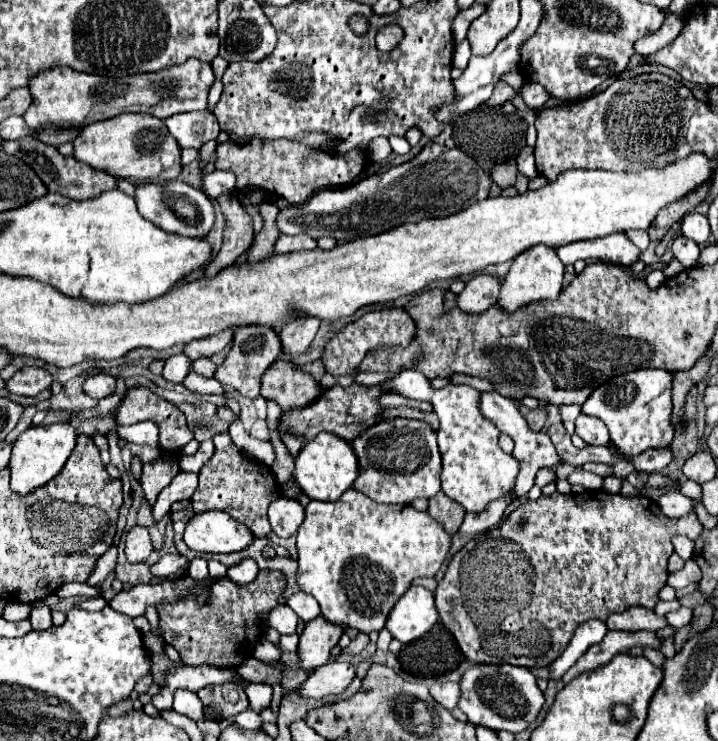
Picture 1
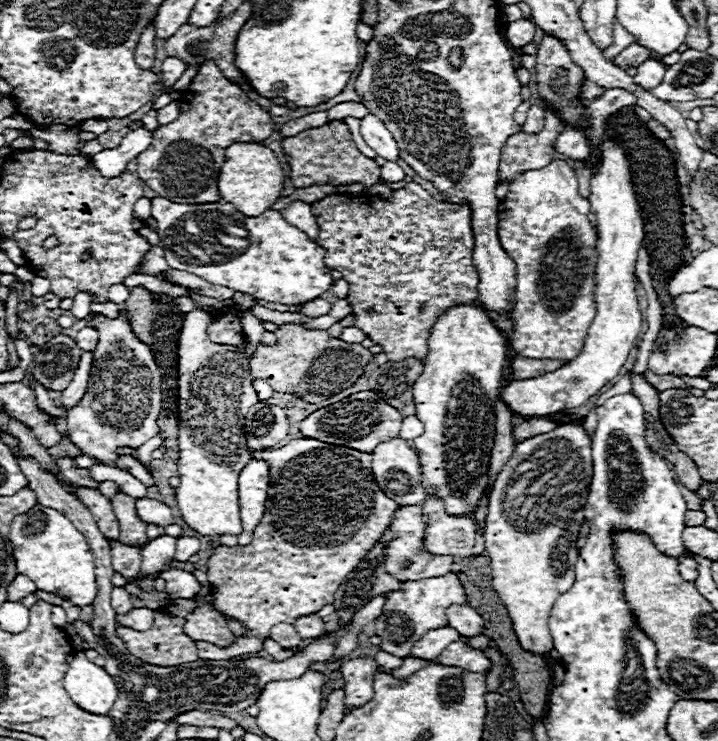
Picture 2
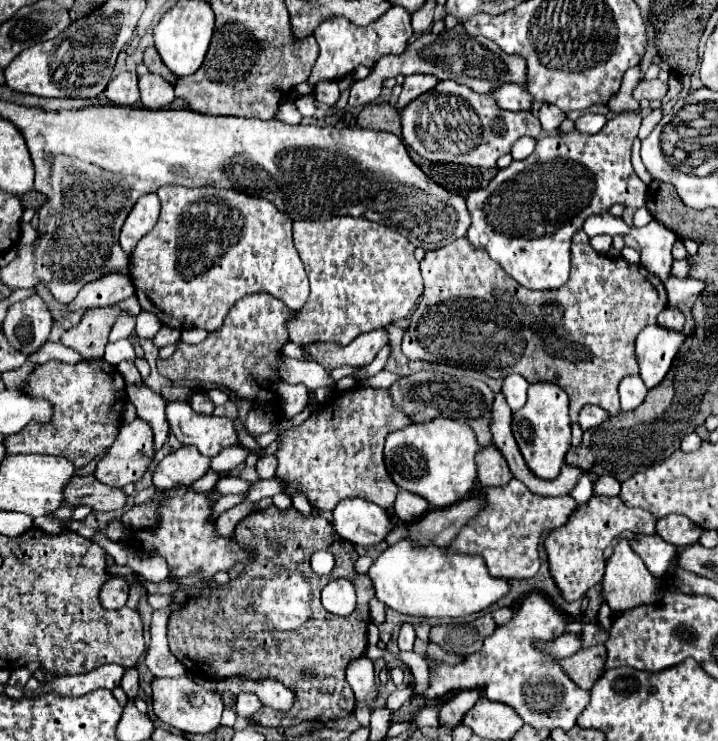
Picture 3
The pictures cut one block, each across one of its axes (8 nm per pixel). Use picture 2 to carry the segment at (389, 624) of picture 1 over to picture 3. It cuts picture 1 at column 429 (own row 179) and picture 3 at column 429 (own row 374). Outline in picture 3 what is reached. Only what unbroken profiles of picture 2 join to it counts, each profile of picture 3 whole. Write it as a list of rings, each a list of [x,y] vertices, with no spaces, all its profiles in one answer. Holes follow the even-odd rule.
[[[410,538],[390,544],[376,558],[368,576],[374,582],[378,600],[396,612],[410,616],[468,616],[486,610],[510,592],[510,582],[490,576],[482,556],[462,556],[436,544],[424,546],[412,542]]]

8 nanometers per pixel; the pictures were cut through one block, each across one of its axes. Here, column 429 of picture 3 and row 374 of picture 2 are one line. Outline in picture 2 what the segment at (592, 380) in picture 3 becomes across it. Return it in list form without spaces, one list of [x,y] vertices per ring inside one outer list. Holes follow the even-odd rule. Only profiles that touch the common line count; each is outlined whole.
[[[282,324],[274,334],[280,344],[258,344],[254,358],[250,358],[250,374],[252,378],[266,380],[272,390],[294,390],[306,402],[320,402],[350,388],[364,374],[366,364],[374,358],[362,344],[346,344],[332,338],[326,330],[306,330],[296,324]]]

